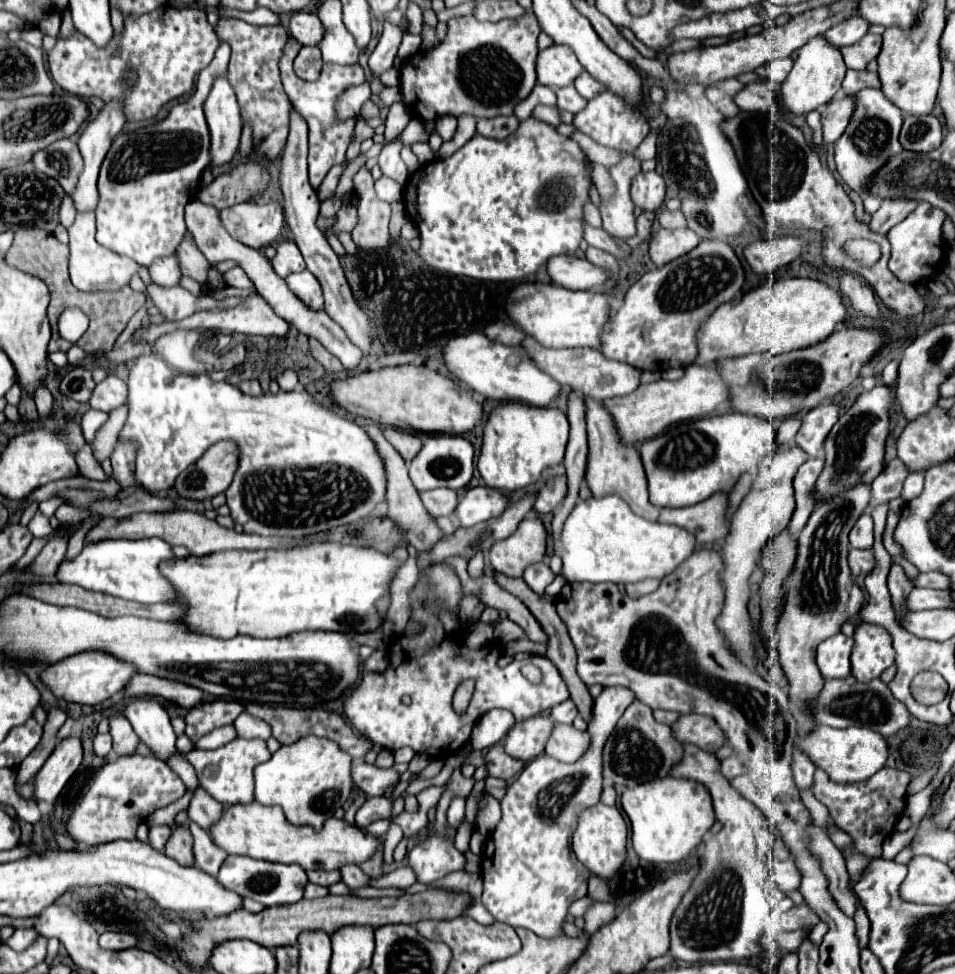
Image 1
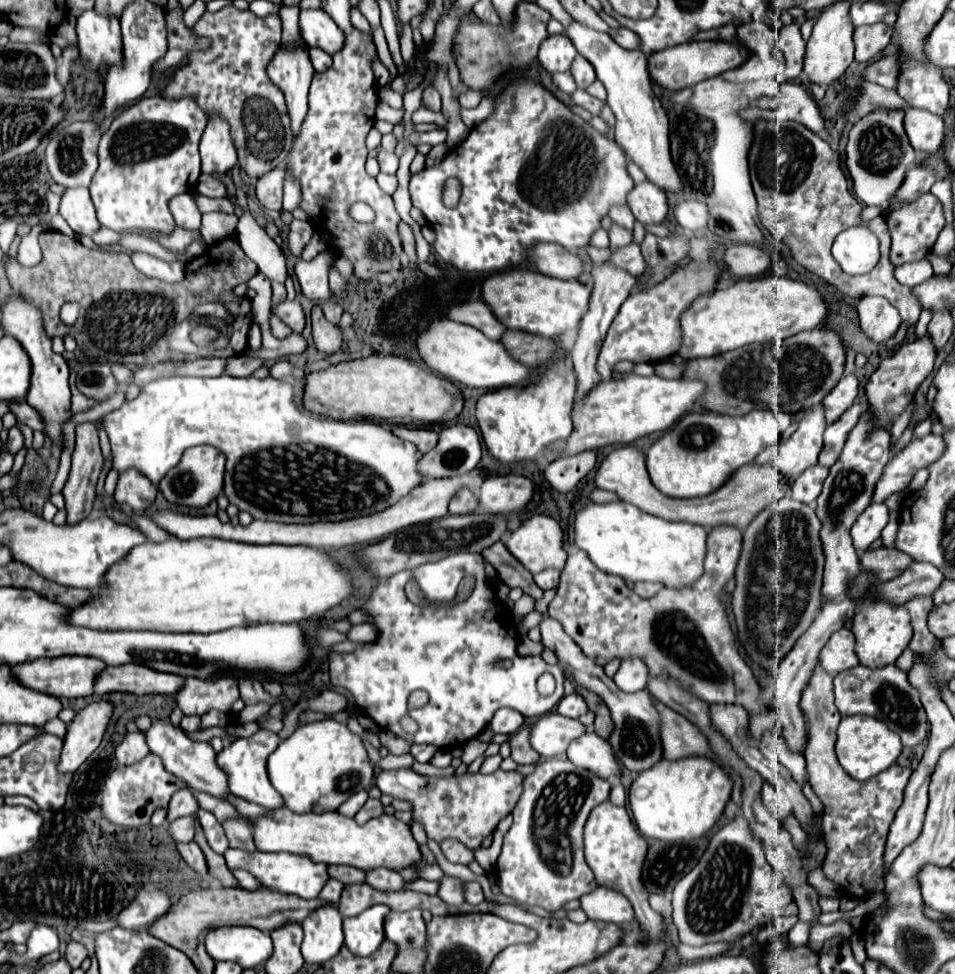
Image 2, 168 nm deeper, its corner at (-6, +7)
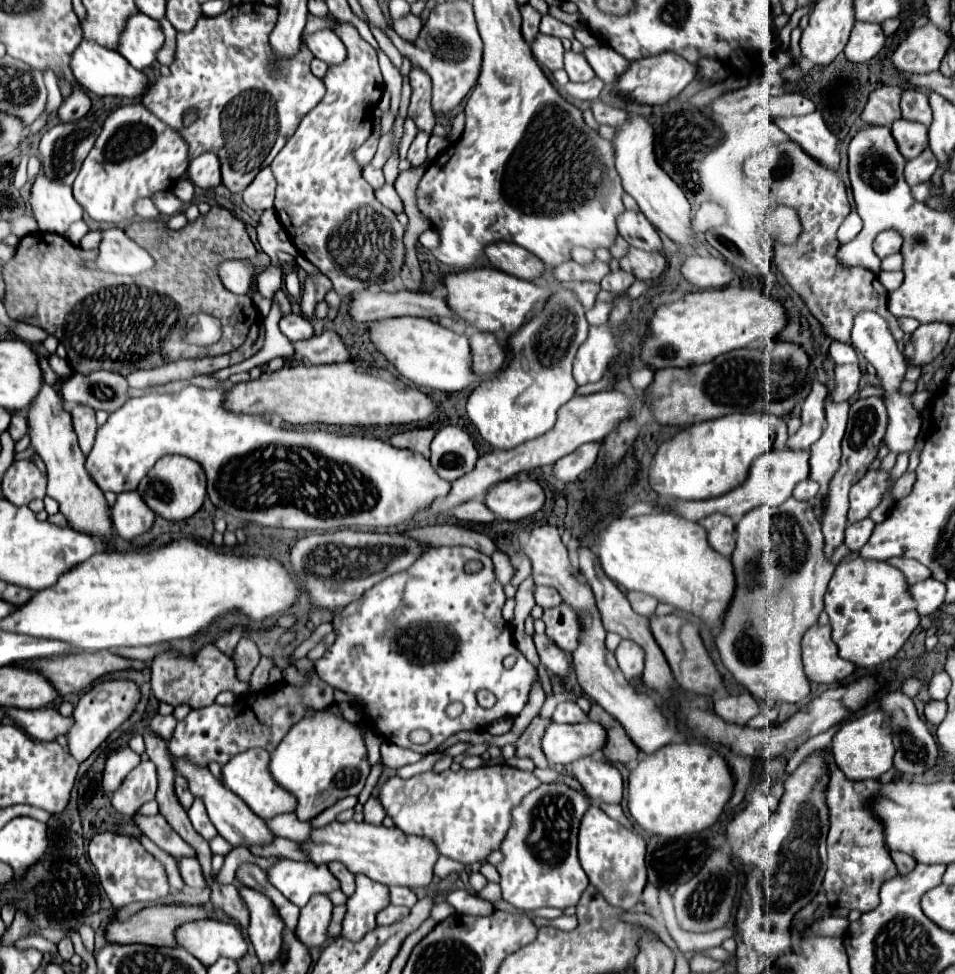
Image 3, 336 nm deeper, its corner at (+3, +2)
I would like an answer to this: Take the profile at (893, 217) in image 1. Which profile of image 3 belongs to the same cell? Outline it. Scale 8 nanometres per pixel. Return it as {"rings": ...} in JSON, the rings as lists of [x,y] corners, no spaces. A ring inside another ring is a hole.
{"rings":[[[926,149],[920,157],[916,157],[916,159],[912,159],[912,161],[906,163],[904,177],[906,177],[906,183],[910,187],[914,187],[918,183],[928,181],[934,171],[936,171],[936,157],[932,155],[930,149]]]}

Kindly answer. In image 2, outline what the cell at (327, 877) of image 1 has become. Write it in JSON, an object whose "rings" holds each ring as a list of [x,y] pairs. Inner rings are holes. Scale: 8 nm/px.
{"rings":[[[329,866],[329,876],[343,884],[363,884],[365,872],[353,866]]]}

